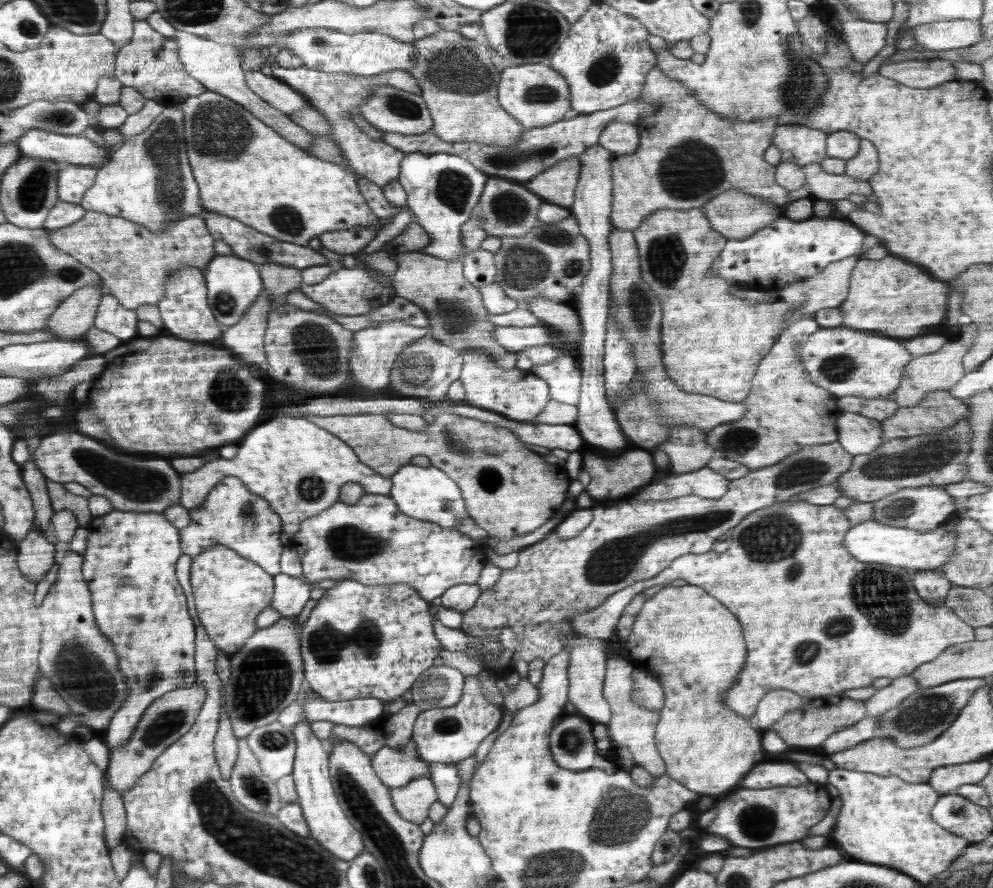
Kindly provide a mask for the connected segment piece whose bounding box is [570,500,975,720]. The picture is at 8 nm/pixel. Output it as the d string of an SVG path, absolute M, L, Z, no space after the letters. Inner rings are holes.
M796 500L774 502L774 504L766 506L766 508L760 508L760 510L756 510L756 512L750 512L748 516L744 516L744 518L730 530L731 543L725 552L716 553L710 550L704 554L685 554L684 556L675 558L673 562L669 564L668 568L660 571L658 576L631 584L618 592L614 592L612 596L608 596L598 608L594 608L594 610L590 610L590 612L576 614L576 616L570 620L570 625L572 625L574 632L579 636L602 639L613 638L617 634L617 624L624 608L626 608L628 603L632 602L634 596L640 594L640 592L644 592L647 588L652 588L652 586L660 586L660 584L662 584L662 586L664 586L664 584L670 585L670 583L677 578L686 580L688 584L702 587L732 612L743 628L744 640L746 640L746 648L748 648L746 664L742 667L739 676L733 681L733 686L721 695L721 704L727 710L732 710L735 714L738 714L742 719L748 720L753 720L758 702L760 702L763 696L778 688L790 690L800 695L801 698L806 701L830 697L837 699L848 690L871 686L878 678L887 677L888 679L894 680L910 675L920 664L932 662L932 660L936 659L936 656L940 656L946 648L975 640L974 628L962 622L962 620L956 616L954 610L950 610L944 603L940 605L926 603L918 596L914 585L912 585L912 577L908 574L906 568L892 567L888 564L858 562L852 554L846 551L846 546L842 544L844 535L846 535L846 531L850 528L852 528L852 526L850 526L848 518L844 516L843 510L840 510L840 508L834 505L808 504L808 502L796 502Z

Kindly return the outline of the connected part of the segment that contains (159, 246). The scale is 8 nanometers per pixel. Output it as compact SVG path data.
M88 210L77 222L59 230L46 231L45 234L56 248L60 248L64 253L80 261L82 265L100 274L103 280L102 294L117 297L128 309L137 309L143 304L155 305L164 297L164 281L171 272L177 272L183 266L194 266L205 273L205 268L216 255L215 239L208 233L205 221L199 214L184 215L183 218L167 224L163 232L155 234L132 220Z

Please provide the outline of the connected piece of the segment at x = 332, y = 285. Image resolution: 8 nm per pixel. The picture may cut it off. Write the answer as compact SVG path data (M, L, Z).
M349 263L342 268L335 268L334 272L321 283L312 286L302 283L301 288L310 300L322 306L322 310L344 316L362 316L362 314L370 314L376 308L386 306L397 295L393 285L382 285L380 282L382 282L380 277L374 279L367 270Z

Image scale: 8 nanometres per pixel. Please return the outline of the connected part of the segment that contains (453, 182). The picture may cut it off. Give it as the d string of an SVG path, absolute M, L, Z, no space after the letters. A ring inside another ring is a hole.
M410 152L404 156L399 183L406 192L407 208L414 213L414 221L422 226L431 241L418 252L446 261L462 260L461 227L478 206L486 181L487 176L461 156L442 152Z

